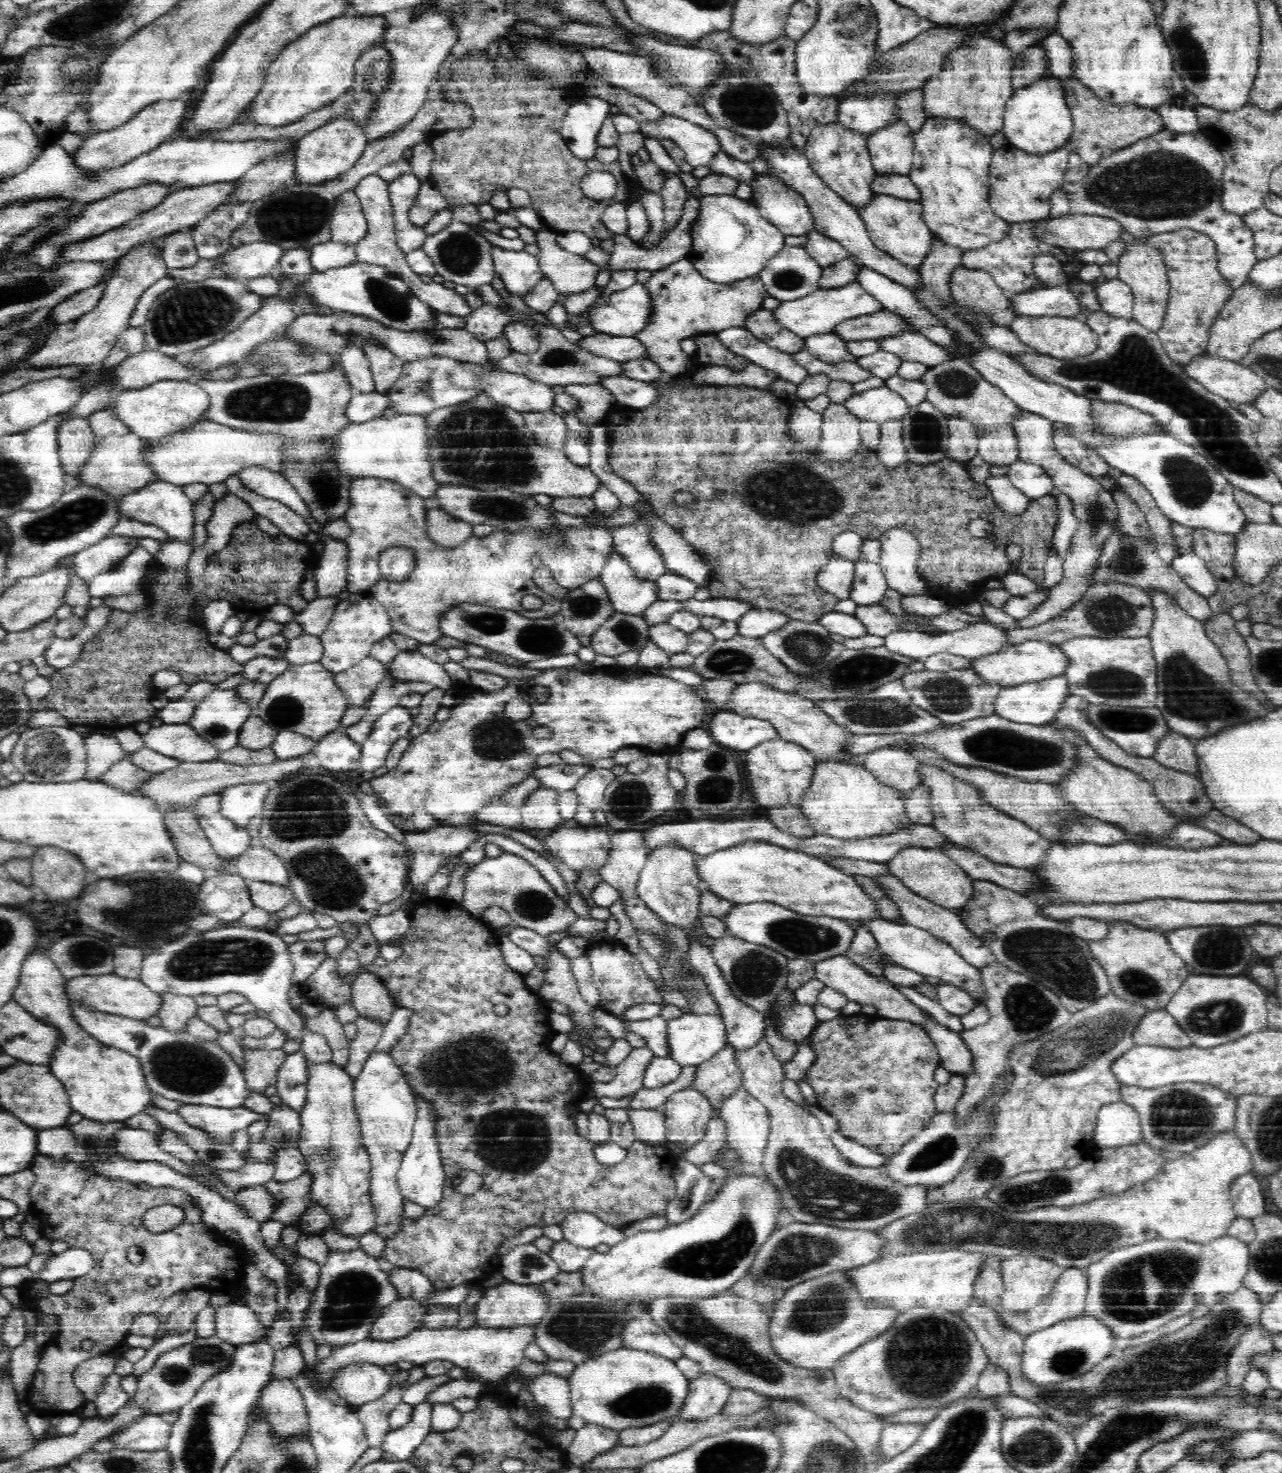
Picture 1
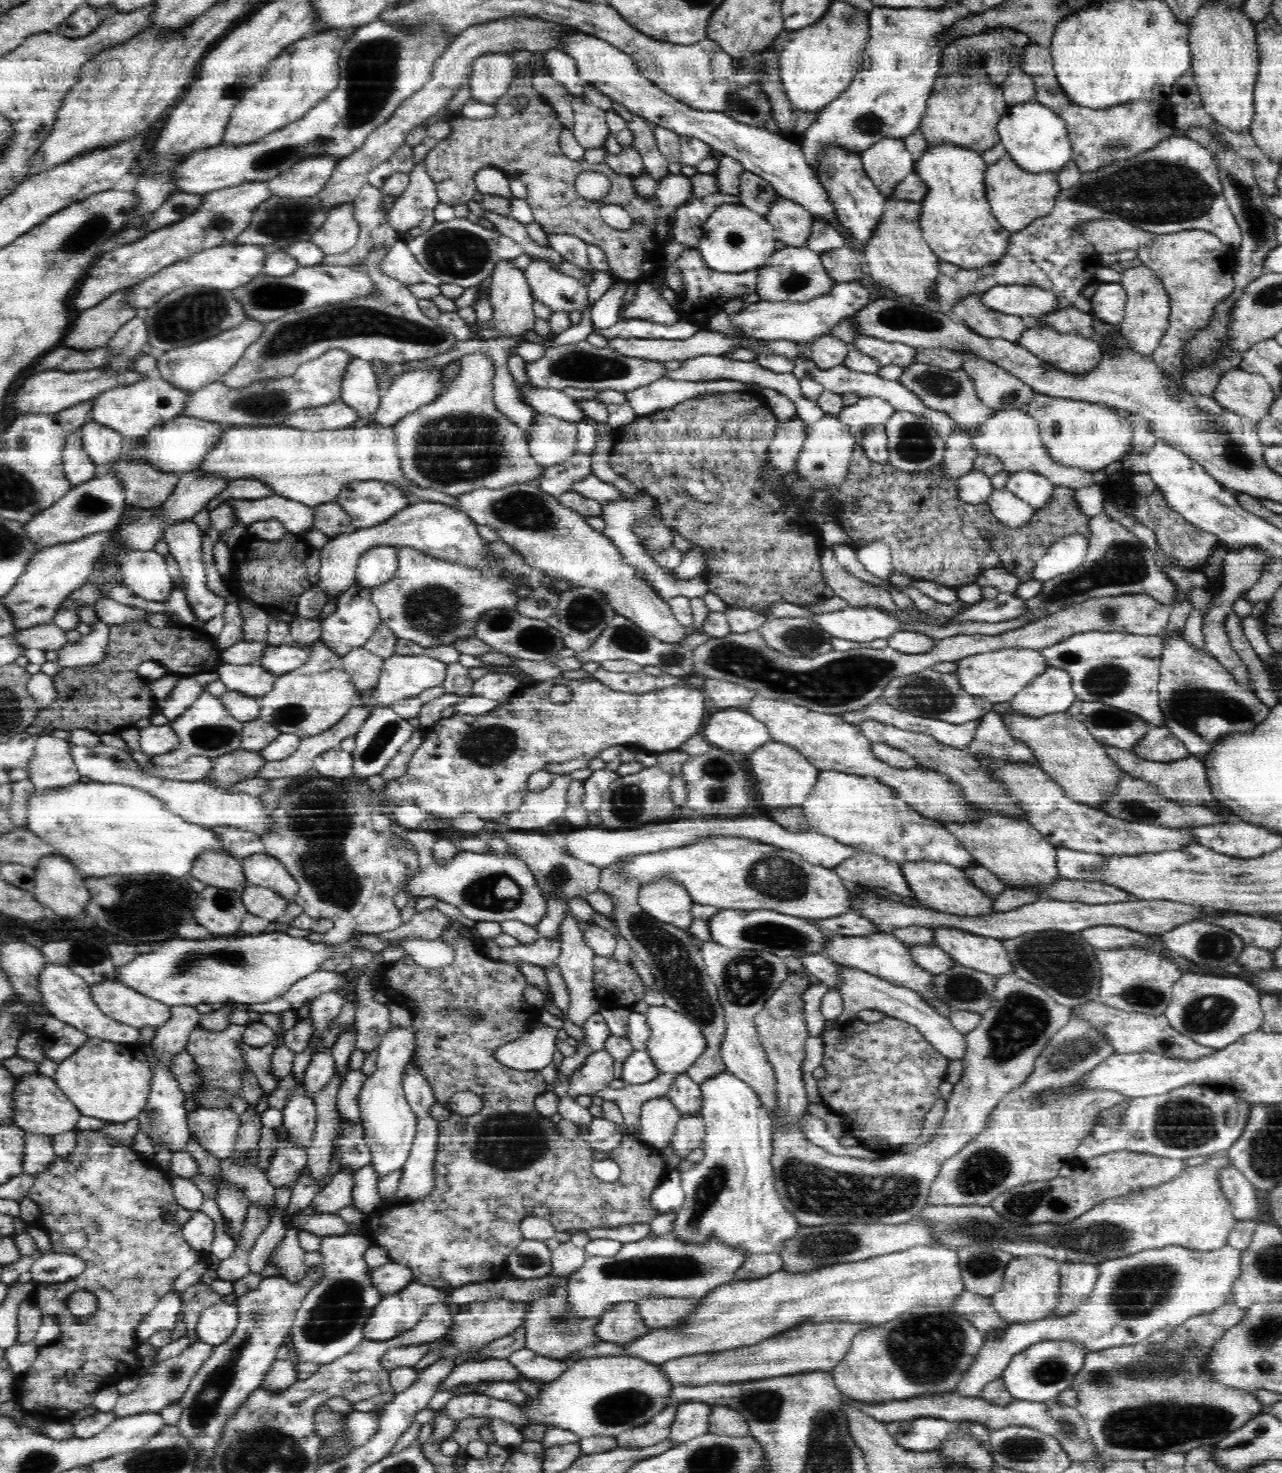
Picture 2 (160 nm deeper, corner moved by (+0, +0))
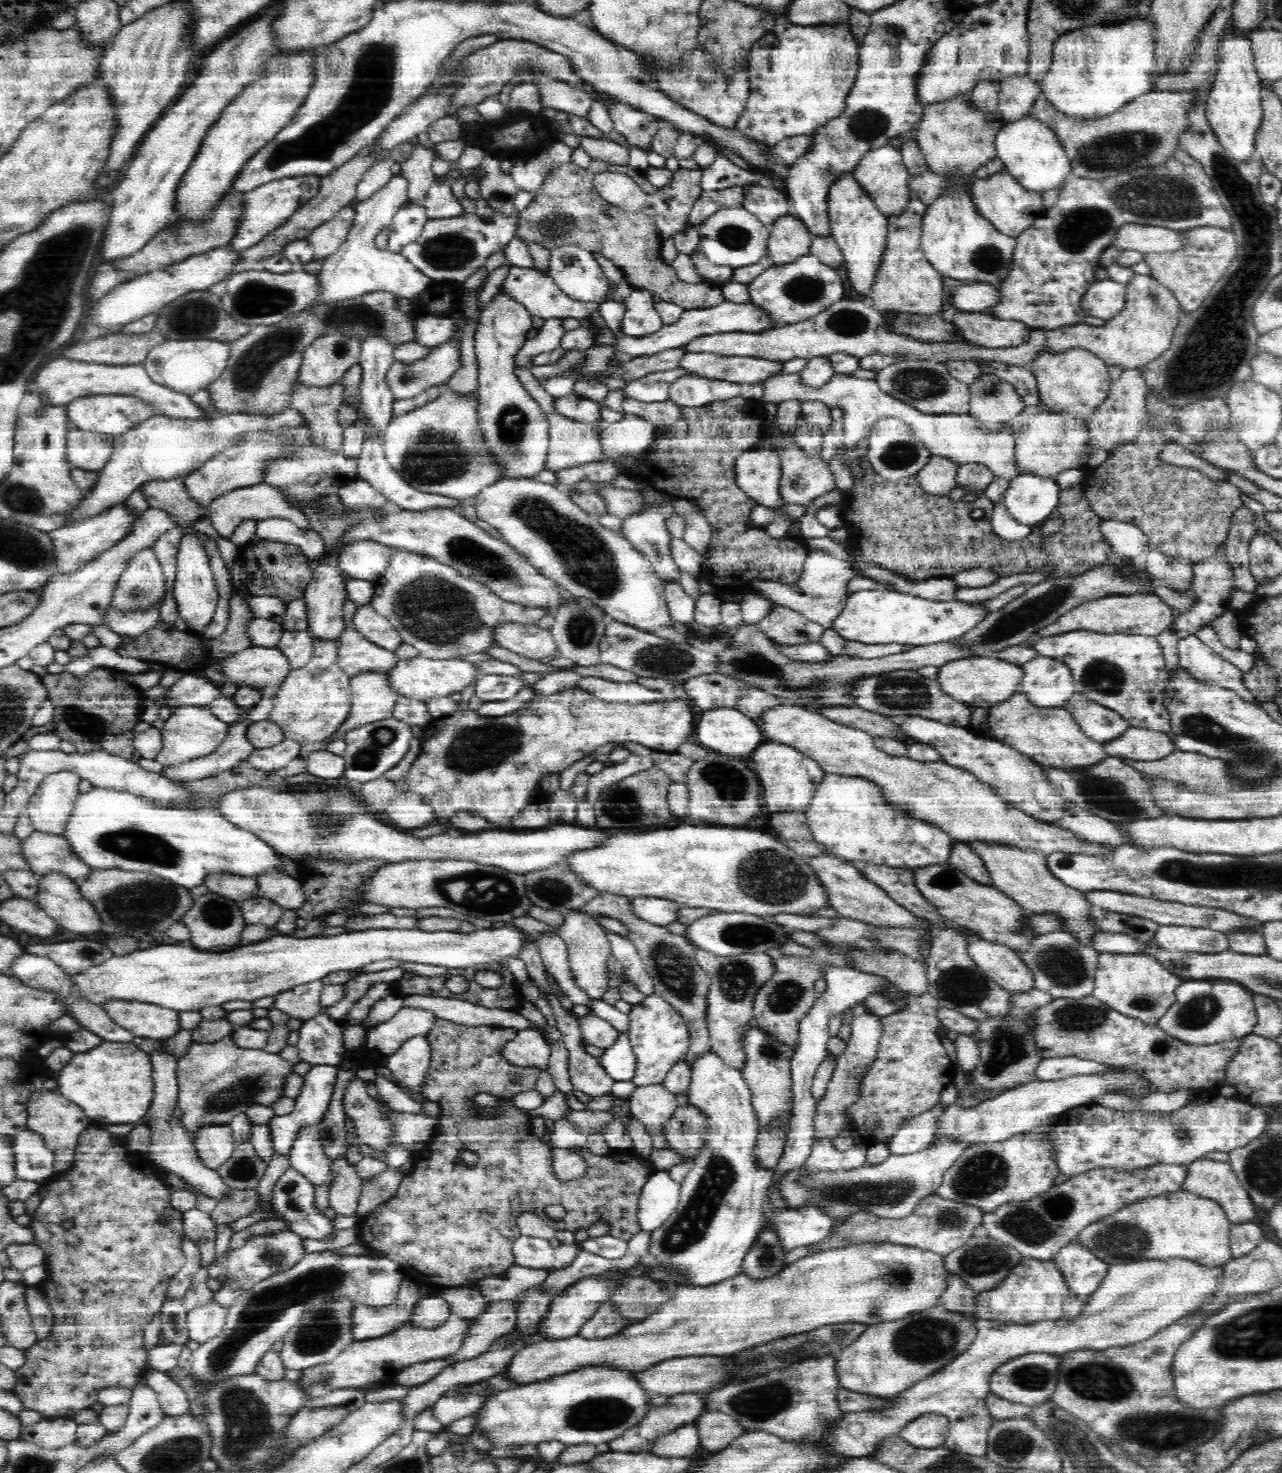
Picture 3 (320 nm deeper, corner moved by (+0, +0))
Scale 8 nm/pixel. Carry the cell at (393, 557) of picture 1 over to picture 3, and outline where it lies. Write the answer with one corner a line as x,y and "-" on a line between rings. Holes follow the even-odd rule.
362,541
341,551
341,568
349,579
375,583
390,566
394,549
378,542

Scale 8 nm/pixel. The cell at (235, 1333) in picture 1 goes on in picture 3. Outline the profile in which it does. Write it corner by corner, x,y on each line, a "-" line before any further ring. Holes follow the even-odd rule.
216,1301
197,1306
187,1312
186,1326
189,1340
203,1343
218,1337
226,1326
227,1307

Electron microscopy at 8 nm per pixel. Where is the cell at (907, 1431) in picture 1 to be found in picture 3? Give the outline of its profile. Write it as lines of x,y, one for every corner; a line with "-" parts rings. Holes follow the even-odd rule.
924,1414
912,1422
908,1422
900,1438
908,1441
911,1445
935,1449
944,1446
949,1433
950,1421
943,1414

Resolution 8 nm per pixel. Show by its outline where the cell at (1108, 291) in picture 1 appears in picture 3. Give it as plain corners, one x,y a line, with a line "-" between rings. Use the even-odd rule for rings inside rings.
1112,279
1095,280
1082,298
1081,307
1087,316
1111,321
1125,307
1126,285

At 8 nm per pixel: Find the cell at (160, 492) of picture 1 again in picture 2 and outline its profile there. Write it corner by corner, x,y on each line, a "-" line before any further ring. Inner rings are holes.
194,520
183,521
176,525
171,525
163,533
163,541
168,544
170,553
174,556
174,561
178,563
181,581
184,583
183,592
188,602
188,607
200,620
212,620
215,616
221,615
226,606
227,600
223,596
216,595
207,586
206,568
203,562
203,533

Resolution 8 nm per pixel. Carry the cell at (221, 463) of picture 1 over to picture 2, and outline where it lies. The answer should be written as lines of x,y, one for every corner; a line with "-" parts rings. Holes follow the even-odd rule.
375,423
362,428
344,427
336,430
300,430
294,426
278,424
274,426
230,426
217,436
215,443
204,456
202,470
218,474
219,480
236,481
237,479
254,479
267,484
275,494
302,502
306,506
315,507
337,500
340,490
352,481
386,481
403,489
408,489
408,496
414,503
420,501
439,502
457,508
457,500
431,487
419,486
419,483
408,479
402,469
402,461
398,453
398,435
396,429

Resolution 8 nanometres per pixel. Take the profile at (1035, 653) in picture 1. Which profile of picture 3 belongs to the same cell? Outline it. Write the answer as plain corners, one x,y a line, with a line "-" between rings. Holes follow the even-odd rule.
994,655
981,658
962,658
940,666
936,679
940,687
952,698
968,703
971,707
990,707
1004,702
1009,696
1020,691
1019,686
1023,677
1022,666
999,660

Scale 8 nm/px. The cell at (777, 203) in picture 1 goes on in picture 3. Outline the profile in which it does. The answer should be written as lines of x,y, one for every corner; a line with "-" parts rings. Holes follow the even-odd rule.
791,212
781,215
770,226
771,236
767,240
767,258
771,266
792,262
794,258
808,254
815,237
807,226

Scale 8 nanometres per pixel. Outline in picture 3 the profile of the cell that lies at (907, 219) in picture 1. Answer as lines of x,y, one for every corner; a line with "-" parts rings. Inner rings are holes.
910,199
904,210
888,215
888,228
885,238
885,248
873,276
872,290
869,291
869,302
884,314
906,312
918,314
920,317
928,314
942,314
945,294
943,288
946,279
934,266
928,262
921,249
923,216
928,205
920,199

